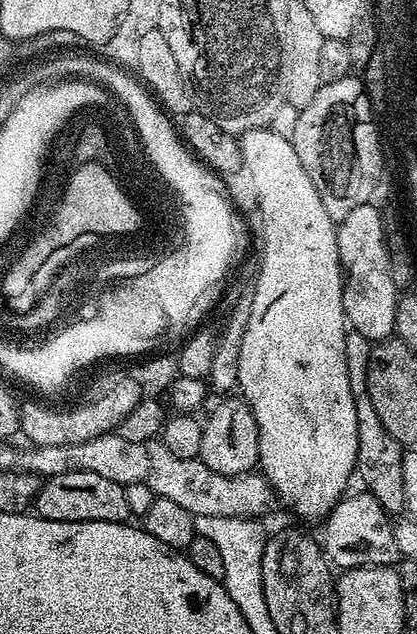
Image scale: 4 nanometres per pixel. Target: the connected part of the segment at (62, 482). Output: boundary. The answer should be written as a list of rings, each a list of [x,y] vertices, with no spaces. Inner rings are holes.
[[[62,472],[47,479],[36,493],[34,510],[41,518],[59,522],[127,523],[132,514],[130,504],[126,504],[124,487],[98,476],[98,472]]]

